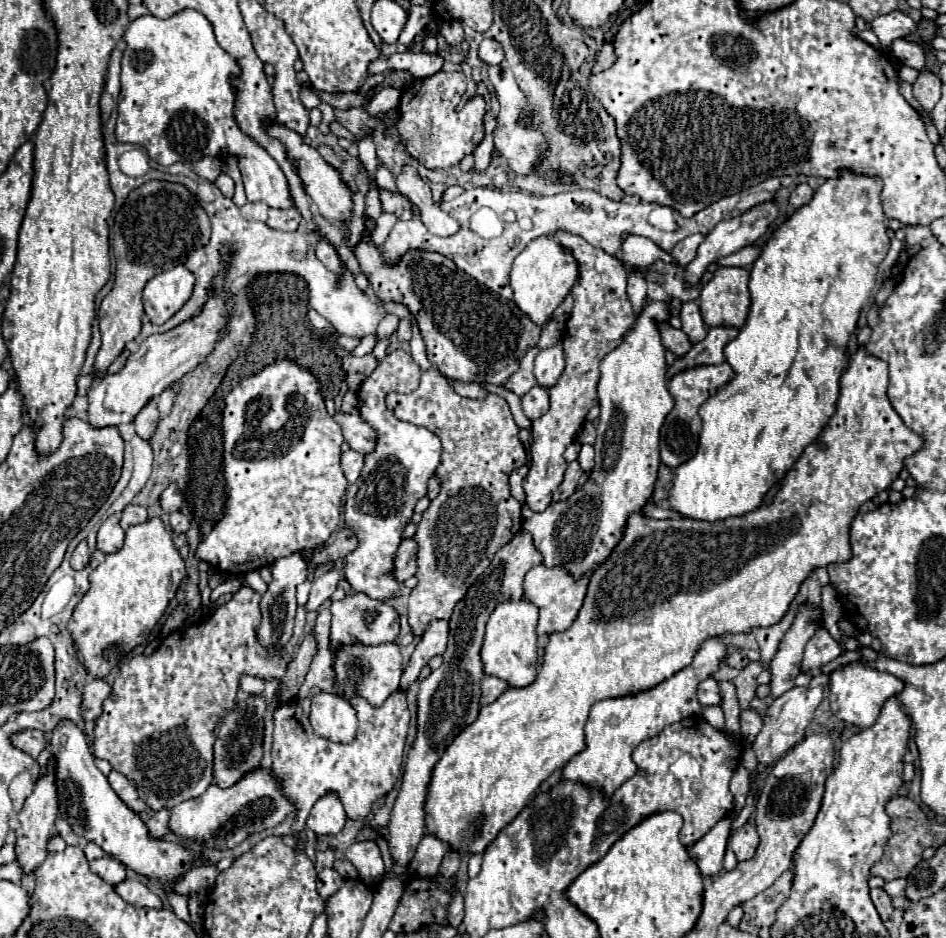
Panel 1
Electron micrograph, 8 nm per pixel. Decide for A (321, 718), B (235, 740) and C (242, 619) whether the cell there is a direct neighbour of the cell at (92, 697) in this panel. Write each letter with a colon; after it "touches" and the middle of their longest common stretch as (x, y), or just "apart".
A: apart
B: apart
C: touches (102, 703)

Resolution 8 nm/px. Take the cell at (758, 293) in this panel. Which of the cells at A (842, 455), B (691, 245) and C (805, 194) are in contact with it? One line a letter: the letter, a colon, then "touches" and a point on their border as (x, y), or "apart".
A: touches (828, 418)
B: apart
C: touches (807, 201)

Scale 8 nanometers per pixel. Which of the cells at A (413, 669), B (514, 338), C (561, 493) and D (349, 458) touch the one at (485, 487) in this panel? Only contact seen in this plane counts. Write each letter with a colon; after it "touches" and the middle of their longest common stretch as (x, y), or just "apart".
A: touches (431, 621)
B: touches (440, 372)
C: apart
D: apart

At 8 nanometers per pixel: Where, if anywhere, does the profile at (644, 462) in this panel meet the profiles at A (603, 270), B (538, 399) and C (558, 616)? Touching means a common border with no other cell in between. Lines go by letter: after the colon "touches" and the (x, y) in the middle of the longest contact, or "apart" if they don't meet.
A: touches (606, 355)
B: apart
C: touches (564, 570)

